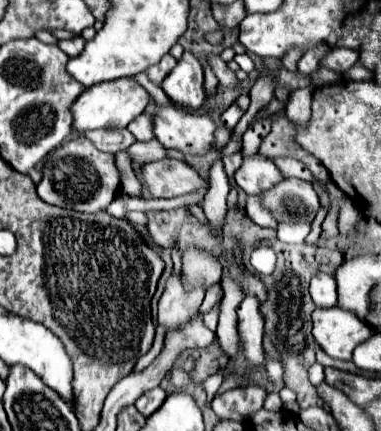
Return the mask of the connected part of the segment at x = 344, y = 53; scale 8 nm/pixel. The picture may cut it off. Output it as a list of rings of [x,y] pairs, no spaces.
[[[341,47],[341,49],[331,49],[331,51],[321,59],[321,63],[323,63],[325,67],[329,67],[329,69],[333,69],[333,71],[337,71],[337,73],[343,75],[343,73],[347,73],[347,71],[355,65],[357,59],[359,59],[359,51]]]

